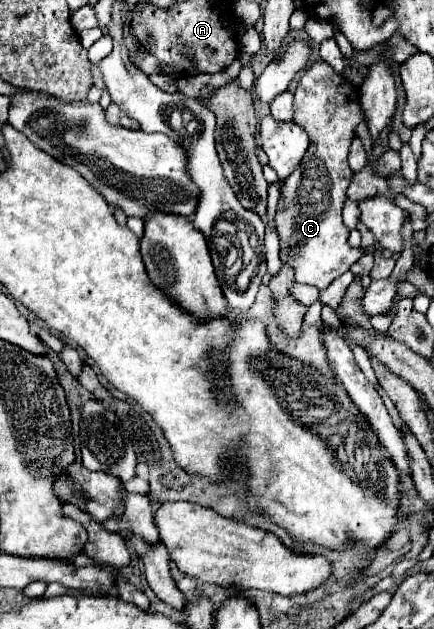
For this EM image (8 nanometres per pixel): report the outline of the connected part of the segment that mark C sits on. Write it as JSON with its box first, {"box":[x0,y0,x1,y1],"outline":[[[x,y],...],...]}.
{"box":[275,61,365,291],"outline":[[[317,61],[303,71],[295,91],[293,109],[293,121],[309,135],[309,149],[301,167],[285,179],[283,207],[279,203],[275,223],[283,241],[281,259],[295,267],[295,281],[309,283],[323,291],[333,279],[349,271],[349,267],[365,255],[363,249],[351,249],[347,245],[349,229],[341,221],[345,191],[353,179],[347,153],[355,137],[355,129],[363,121],[359,89],[353,87],[343,73],[333,71],[329,63]]]}

